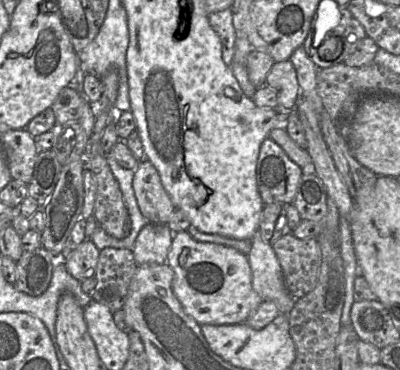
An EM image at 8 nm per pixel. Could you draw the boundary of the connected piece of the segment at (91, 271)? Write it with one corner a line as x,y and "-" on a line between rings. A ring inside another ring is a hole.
85,240
65,258
66,270
81,283
95,276
99,255
100,251
95,244

